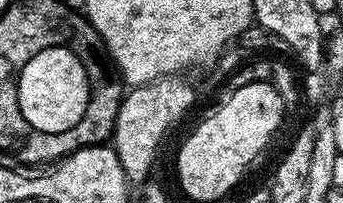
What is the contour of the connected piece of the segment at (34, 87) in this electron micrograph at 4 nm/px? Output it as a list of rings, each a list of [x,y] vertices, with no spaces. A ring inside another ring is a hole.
[[[46,48],[25,62],[17,77],[21,114],[31,130],[57,134],[77,126],[89,102],[89,82],[78,51],[69,48]]]

